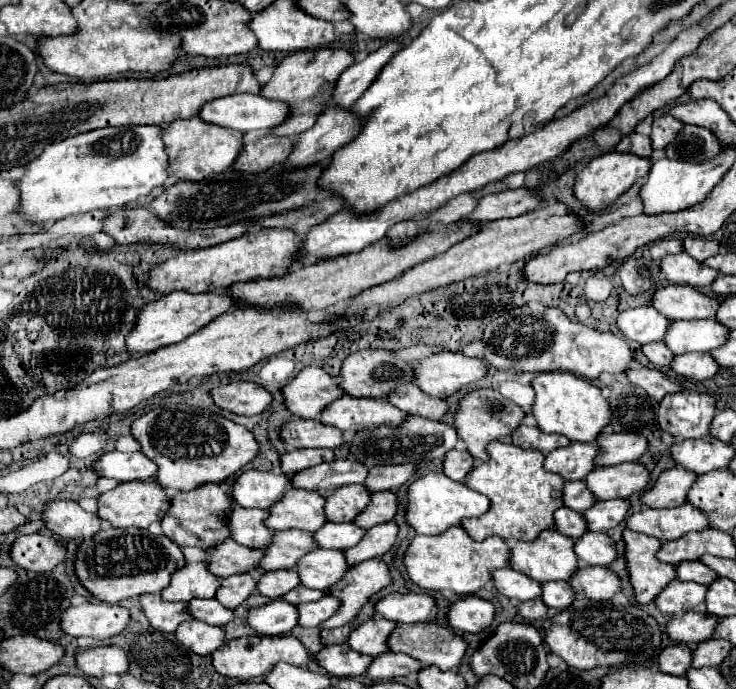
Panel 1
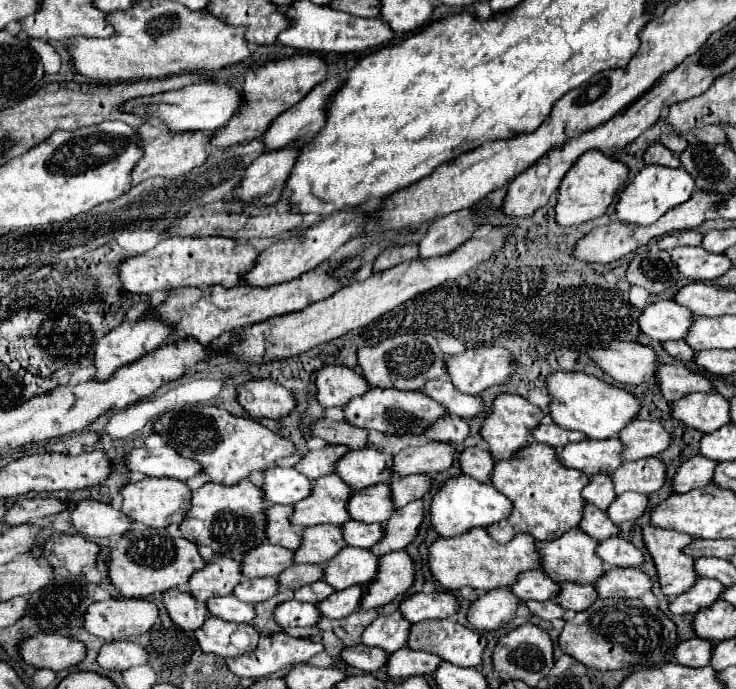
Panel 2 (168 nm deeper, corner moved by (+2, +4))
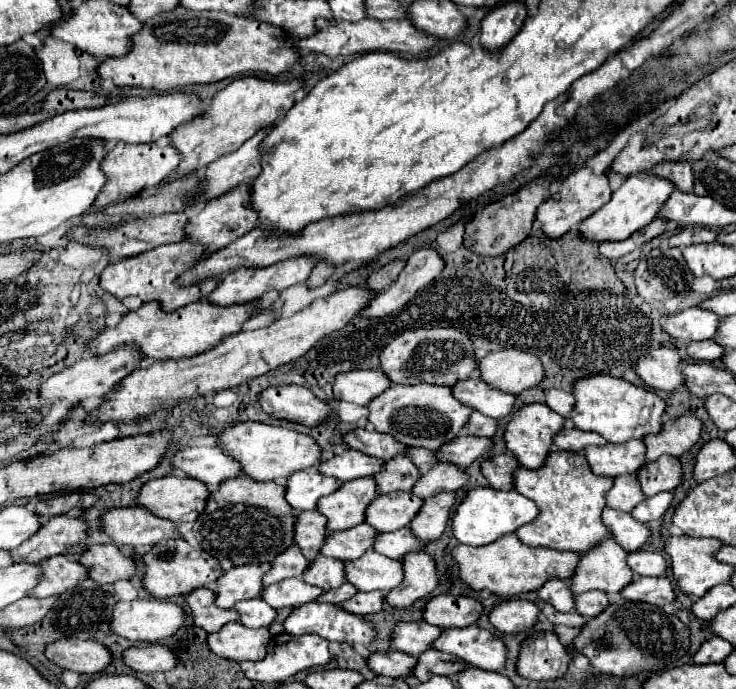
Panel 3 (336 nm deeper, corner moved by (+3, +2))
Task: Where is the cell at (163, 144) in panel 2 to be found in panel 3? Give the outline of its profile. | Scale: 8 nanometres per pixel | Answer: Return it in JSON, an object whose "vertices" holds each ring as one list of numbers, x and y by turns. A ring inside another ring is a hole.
{"vertices":[[116,143,102,159,100,169,106,175,106,183,100,189,94,209,104,211,108,205,120,203,120,201,130,201,134,195,138,195,142,189,152,187,160,183,166,175,170,175,176,165,180,163,178,151,172,145,156,145,156,143,146,143,146,145,128,145,128,143]]}

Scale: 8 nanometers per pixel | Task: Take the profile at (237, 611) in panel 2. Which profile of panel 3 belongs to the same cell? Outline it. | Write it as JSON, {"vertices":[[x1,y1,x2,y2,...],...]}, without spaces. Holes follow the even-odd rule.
{"vertices":[[260,597,254,601,242,601,242,605,236,605,236,609,240,613,240,623,246,627,252,627,252,629,270,627,278,615,276,609,270,607]]}

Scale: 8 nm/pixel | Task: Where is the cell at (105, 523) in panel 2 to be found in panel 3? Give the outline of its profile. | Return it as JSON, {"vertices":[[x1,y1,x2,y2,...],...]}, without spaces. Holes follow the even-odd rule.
{"vertices":[[144,507,110,509,102,517,102,529,116,545,156,545,158,541,178,539,178,525,160,519]]}

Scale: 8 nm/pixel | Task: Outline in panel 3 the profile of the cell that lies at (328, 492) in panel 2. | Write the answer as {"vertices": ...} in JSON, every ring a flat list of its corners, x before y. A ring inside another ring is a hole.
{"vertices":[[362,477,342,485,338,493,322,497,318,511,328,517,330,531,344,531,366,519,366,507,378,497,376,479]]}

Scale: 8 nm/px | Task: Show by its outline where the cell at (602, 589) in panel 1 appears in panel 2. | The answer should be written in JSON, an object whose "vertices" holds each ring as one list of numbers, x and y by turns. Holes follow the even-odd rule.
{"vertices":[[611,567,597,581,595,591,599,597,639,597,651,589,651,581,635,567]]}

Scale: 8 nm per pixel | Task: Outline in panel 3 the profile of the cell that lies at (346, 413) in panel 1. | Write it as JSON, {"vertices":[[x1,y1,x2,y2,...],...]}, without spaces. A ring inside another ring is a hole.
{"vertices":[[428,383,394,385,394,389,378,395,368,405,368,409,368,421,374,425,376,431,398,437,398,441,404,441,404,445,426,449,440,449,444,443,458,437,468,423,470,413,474,411,470,405,464,405,452,395,452,387]]}

